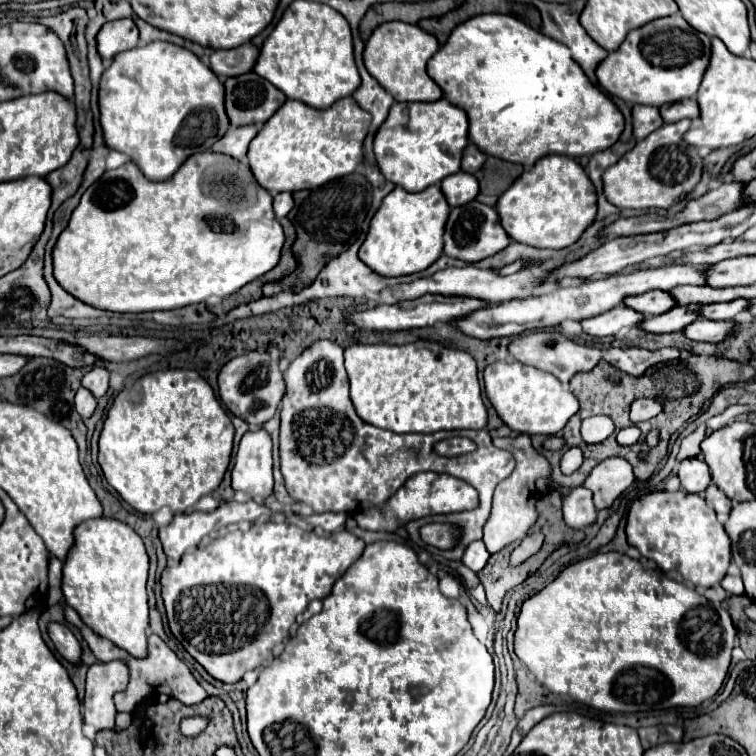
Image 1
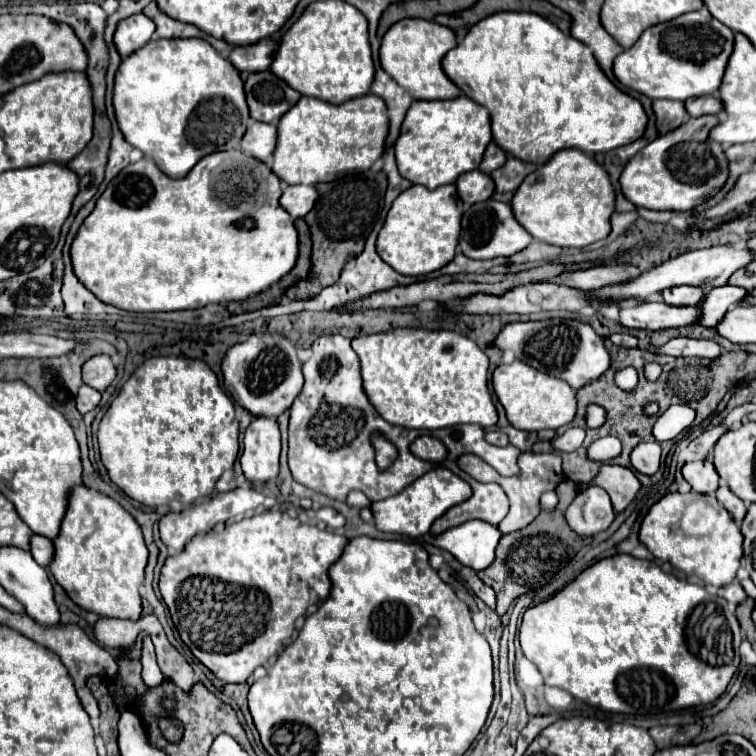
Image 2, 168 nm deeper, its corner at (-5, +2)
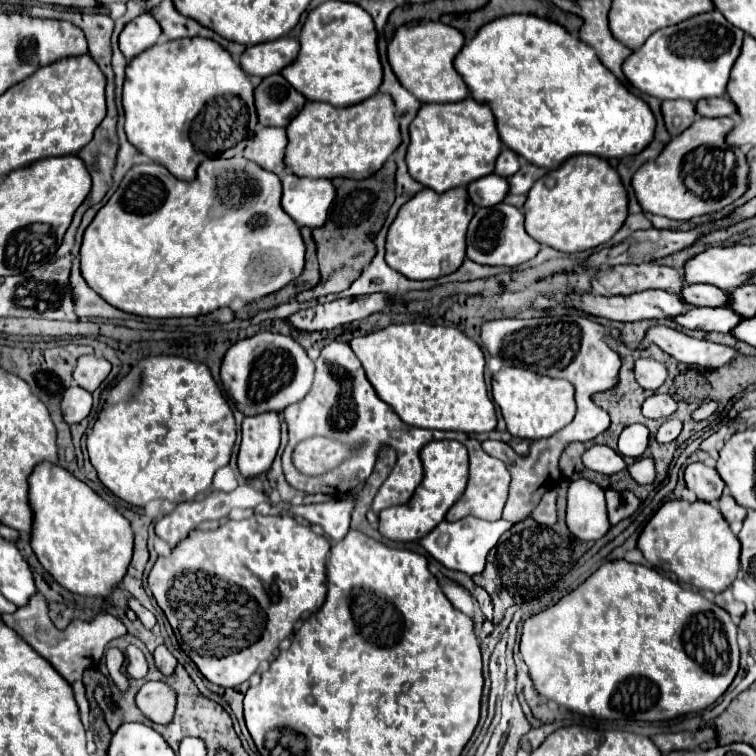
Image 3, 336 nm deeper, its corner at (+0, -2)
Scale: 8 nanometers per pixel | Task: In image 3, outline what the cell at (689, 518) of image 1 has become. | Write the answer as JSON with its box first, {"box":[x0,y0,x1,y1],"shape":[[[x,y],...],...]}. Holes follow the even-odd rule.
{"box":[637,502,739,594],"shape":[[[665,502],[643,528],[637,546],[645,560],[655,568],[673,572],[679,582],[693,584],[699,590],[711,590],[719,594],[733,584],[739,572],[739,540],[731,532],[719,508],[707,502]]]}

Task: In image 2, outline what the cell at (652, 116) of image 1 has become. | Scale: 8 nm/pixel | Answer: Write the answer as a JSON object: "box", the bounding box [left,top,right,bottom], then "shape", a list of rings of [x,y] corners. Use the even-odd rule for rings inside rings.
{"box":[652,100,686,134],"shape":[[[654,100],[652,110],[656,116],[656,130],[658,134],[664,134],[668,130],[678,128],[686,120],[684,102],[672,102],[672,100]]]}

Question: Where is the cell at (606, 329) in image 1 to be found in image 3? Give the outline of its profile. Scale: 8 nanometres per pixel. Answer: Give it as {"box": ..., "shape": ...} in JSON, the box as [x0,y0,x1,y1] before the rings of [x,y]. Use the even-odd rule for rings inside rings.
{"box":[673,306,743,334],"shape":[[[691,306],[685,316],[673,318],[673,320],[689,330],[697,328],[697,330],[705,330],[705,332],[727,334],[743,320],[743,316],[727,306],[725,308],[695,308],[695,306]]]}

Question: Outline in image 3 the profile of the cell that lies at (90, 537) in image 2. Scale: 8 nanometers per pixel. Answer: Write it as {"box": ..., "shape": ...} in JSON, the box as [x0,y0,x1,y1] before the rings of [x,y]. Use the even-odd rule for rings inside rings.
{"box":[27,462,133,598],"shape":[[[41,462],[33,468],[29,476],[27,500],[33,512],[33,530],[31,530],[31,548],[41,562],[41,566],[67,590],[83,596],[101,596],[107,598],[113,586],[121,582],[125,576],[125,568],[129,566],[129,556],[133,556],[133,532],[129,528],[129,520],[121,516],[111,504],[107,504],[99,494],[95,494],[85,482],[77,480],[69,470]]]}

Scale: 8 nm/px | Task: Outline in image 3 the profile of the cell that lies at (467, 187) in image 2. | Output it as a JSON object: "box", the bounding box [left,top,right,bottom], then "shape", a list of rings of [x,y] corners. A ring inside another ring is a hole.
{"box":[467,174,509,206],"shape":[[[489,174],[489,176],[483,176],[481,180],[475,180],[473,184],[469,184],[467,190],[469,190],[473,204],[495,206],[495,204],[503,202],[505,196],[509,194],[509,184],[503,176]]]}

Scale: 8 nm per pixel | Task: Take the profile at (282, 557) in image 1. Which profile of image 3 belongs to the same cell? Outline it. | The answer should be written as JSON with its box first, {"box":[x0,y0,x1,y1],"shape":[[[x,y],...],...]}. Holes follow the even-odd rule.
{"box":[149,514,331,686],"shape":[[[253,514],[251,518],[233,522],[227,520],[223,522],[219,528],[215,530],[193,530],[185,540],[181,540],[181,544],[177,544],[169,556],[159,556],[157,562],[153,564],[151,572],[149,572],[149,588],[159,604],[159,608],[165,612],[177,642],[181,646],[181,650],[197,664],[199,672],[213,684],[217,686],[239,686],[245,680],[249,680],[249,676],[259,668],[261,662],[269,660],[269,656],[273,654],[273,650],[279,646],[281,640],[285,640],[291,632],[293,632],[293,624],[301,618],[303,612],[317,612],[327,596],[327,574],[325,574],[325,564],[327,564],[327,556],[331,550],[331,542],[325,536],[317,536],[309,526],[299,524],[293,516],[263,516],[263,514]]]}

